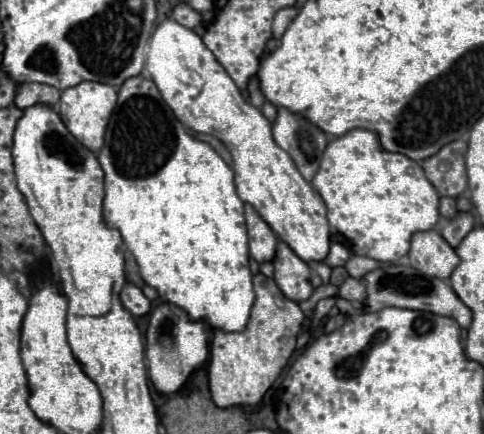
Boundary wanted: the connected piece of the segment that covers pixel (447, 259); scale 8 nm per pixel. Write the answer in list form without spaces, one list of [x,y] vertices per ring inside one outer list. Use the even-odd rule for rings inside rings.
[[[422,231],[412,237],[408,261],[416,271],[438,279],[448,279],[460,263],[456,251],[436,231]]]

